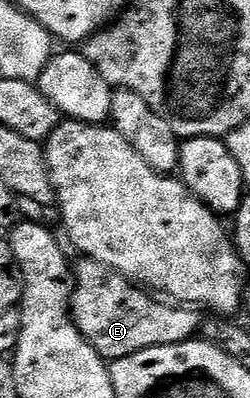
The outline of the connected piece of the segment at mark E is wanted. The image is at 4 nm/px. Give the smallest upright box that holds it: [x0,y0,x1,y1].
[72,258,201,361]

